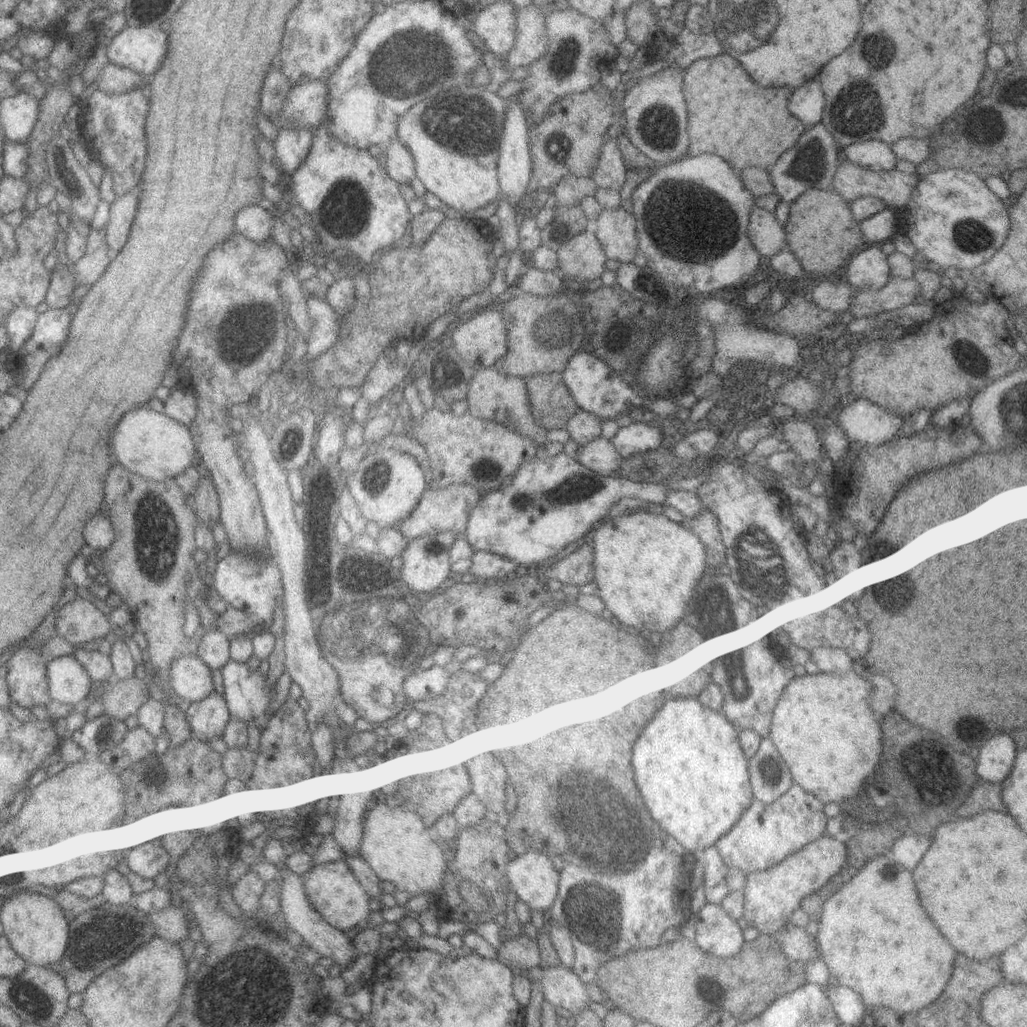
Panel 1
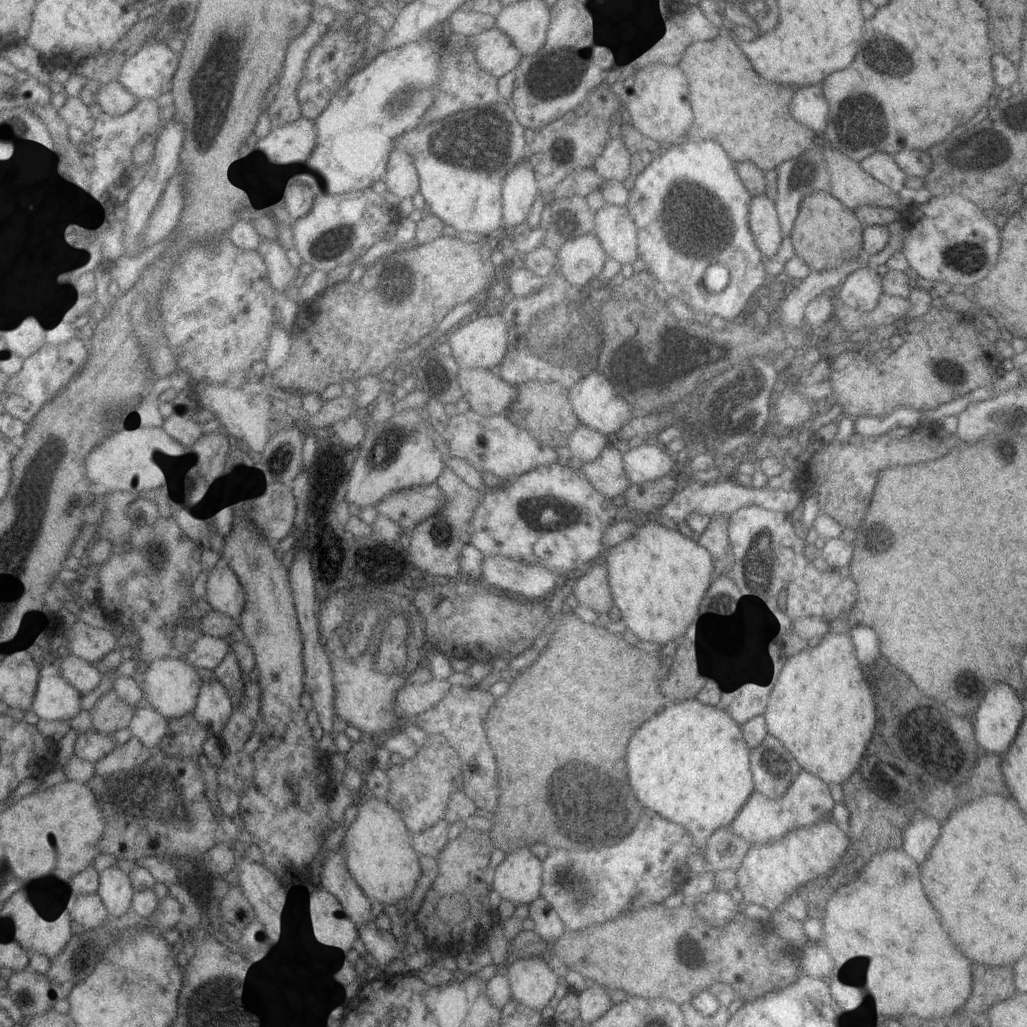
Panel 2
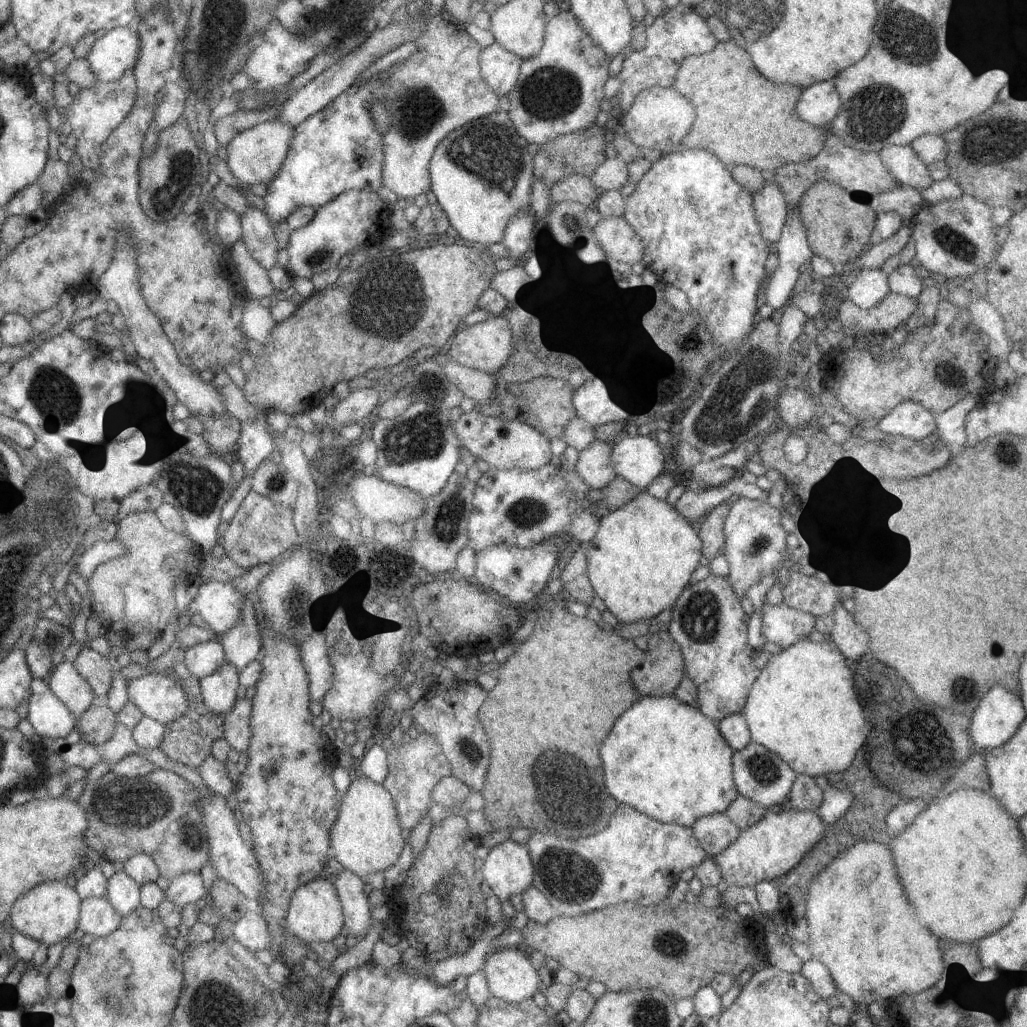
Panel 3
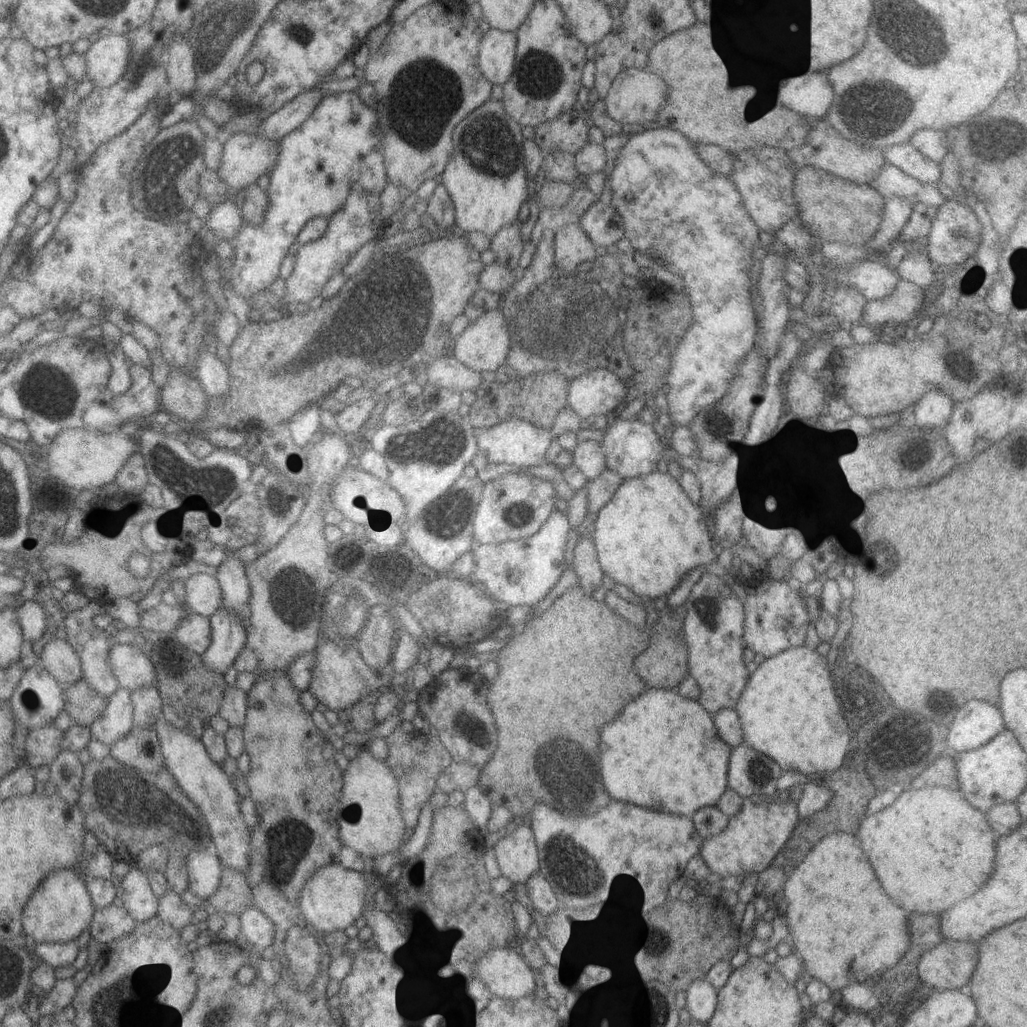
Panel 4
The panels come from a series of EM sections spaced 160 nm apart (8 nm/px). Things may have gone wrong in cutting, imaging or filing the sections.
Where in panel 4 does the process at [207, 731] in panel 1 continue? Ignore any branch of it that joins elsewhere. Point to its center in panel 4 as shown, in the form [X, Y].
[227, 632]

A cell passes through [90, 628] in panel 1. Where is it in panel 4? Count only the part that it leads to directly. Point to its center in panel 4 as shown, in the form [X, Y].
[91, 644]

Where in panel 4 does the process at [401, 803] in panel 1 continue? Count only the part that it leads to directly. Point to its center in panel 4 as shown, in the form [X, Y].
[415, 759]

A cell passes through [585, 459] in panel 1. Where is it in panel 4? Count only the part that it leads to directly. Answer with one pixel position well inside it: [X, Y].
[589, 458]

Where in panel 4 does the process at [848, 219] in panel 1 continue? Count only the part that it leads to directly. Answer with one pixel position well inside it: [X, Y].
[832, 209]

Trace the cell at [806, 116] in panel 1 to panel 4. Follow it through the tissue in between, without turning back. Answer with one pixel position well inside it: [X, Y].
[808, 95]

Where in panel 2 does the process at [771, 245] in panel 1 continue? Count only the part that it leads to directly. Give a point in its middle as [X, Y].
[764, 224]

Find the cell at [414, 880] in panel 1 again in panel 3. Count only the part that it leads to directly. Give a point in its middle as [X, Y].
[367, 837]

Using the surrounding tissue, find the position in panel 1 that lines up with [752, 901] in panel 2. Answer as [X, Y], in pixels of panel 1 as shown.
[748, 918]

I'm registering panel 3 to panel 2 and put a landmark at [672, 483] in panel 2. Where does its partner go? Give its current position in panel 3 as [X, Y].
[675, 473]

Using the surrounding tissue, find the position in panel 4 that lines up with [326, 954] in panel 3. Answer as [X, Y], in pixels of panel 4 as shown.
[343, 945]

